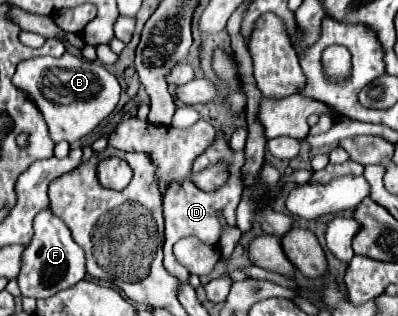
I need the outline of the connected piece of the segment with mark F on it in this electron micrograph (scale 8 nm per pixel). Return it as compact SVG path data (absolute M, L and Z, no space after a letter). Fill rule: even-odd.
M41 212L35 218L35 236L23 254L23 268L17 278L21 294L31 298L49 298L85 278L85 252L73 240L69 228L53 212Z

